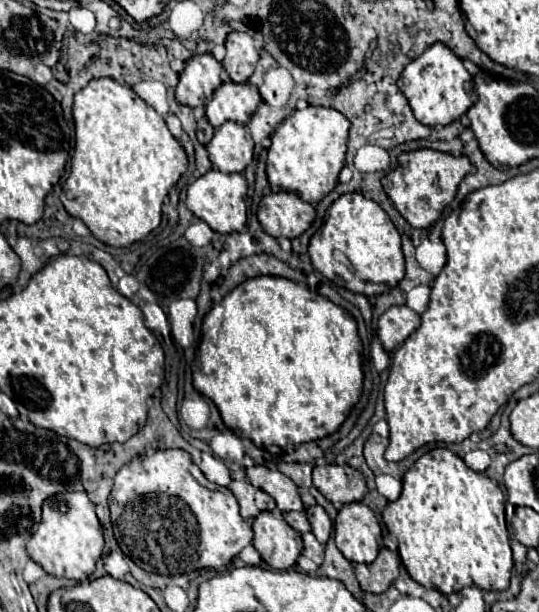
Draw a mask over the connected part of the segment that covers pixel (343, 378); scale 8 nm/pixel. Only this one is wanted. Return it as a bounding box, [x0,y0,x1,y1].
[193,276,362,448]

